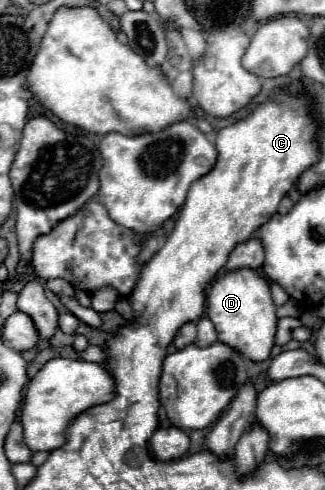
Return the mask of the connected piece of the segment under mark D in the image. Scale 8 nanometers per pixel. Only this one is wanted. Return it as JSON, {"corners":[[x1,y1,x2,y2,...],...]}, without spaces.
{"corners":[[235,269,219,275,207,293,207,317,213,321,219,341,235,347,251,361,265,361,275,343,275,303,269,283,253,269]]}

